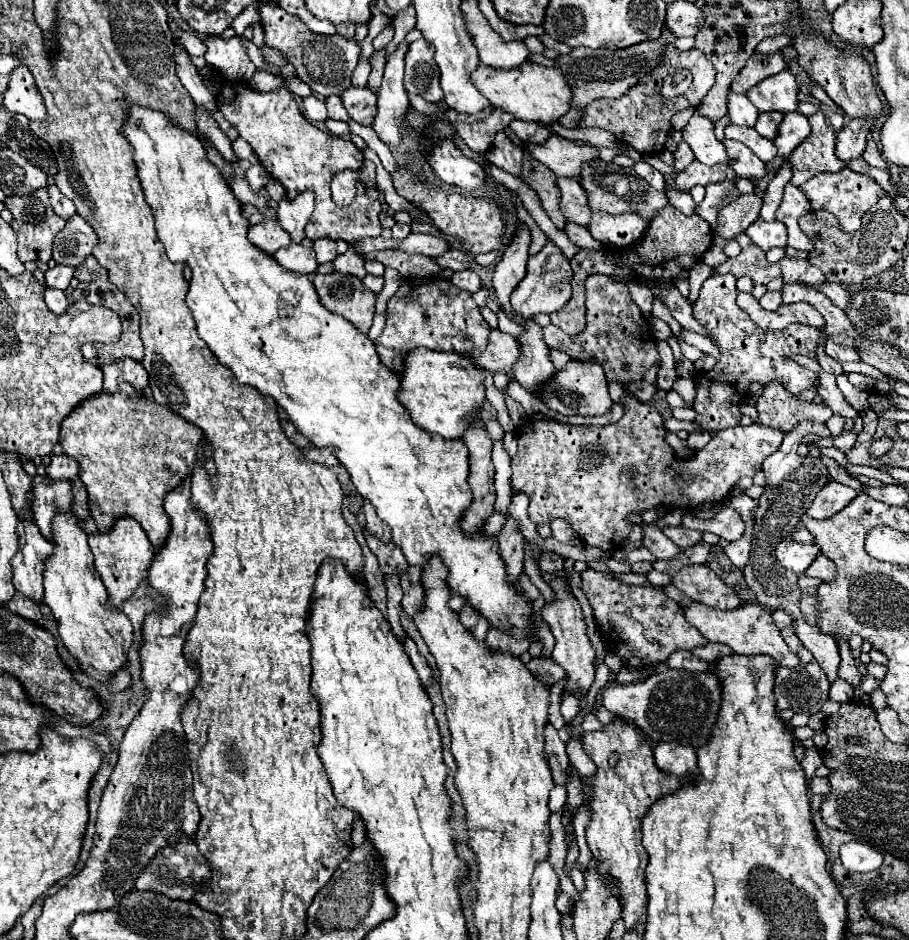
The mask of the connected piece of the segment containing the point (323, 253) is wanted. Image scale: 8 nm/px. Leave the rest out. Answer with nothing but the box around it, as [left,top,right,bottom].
[314,239,338,263]

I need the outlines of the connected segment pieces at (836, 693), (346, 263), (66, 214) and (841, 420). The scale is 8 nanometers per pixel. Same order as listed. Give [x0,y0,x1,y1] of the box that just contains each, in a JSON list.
[[830,679,854,703],[334,247,368,279],[48,185,76,221],[826,414,845,438]]

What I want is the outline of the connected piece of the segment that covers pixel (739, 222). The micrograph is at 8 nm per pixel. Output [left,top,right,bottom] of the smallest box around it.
[716,195,762,239]

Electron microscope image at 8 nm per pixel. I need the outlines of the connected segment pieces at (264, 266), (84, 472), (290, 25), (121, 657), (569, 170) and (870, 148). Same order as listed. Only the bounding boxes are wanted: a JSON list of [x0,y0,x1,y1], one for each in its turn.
[[124,107,542,643],[60,383,204,549],[260,3,360,97],[44,515,132,691],[526,133,600,179],[864,139,886,169]]

